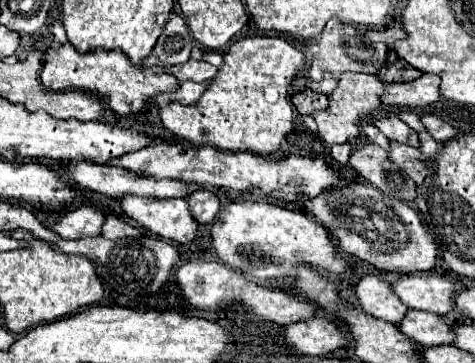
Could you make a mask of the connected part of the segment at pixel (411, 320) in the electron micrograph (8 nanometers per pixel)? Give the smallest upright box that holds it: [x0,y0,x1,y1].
[398,310,454,346]

